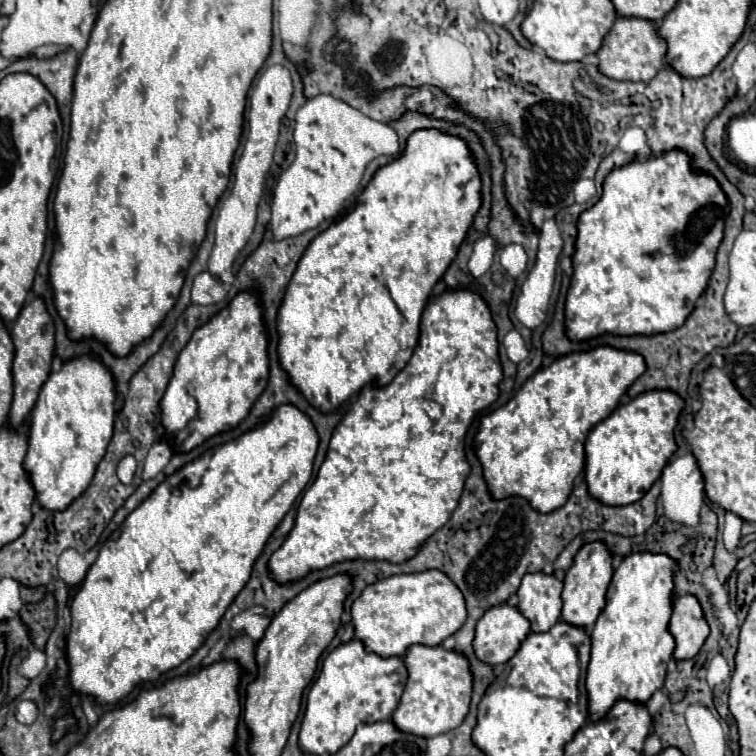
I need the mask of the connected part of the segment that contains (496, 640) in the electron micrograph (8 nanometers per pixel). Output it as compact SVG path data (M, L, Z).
M505 603L495 605L477 623L473 639L475 655L487 665L507 663L529 631L529 621L517 611L517 607Z

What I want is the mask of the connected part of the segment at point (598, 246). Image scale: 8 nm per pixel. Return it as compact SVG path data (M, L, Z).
M673 149L643 163L635 161L613 169L605 177L601 199L577 219L573 251L573 275L565 301L565 333L571 341L587 341L605 333L611 335L655 335L683 325L695 301L707 287L713 273L715 253L723 239L723 225L729 203L719 183L689 167L689 155Z

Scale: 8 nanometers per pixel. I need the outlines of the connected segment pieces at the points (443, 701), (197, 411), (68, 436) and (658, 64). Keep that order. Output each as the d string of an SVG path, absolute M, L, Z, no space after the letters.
M411 645L403 657L407 667L405 691L391 717L397 729L417 737L433 737L459 727L469 711L471 701L471 671L467 659L457 651L447 651L441 645Z
M239 293L223 311L219 311L203 327L199 327L193 333L191 341L181 351L175 363L175 373L163 395L163 401L159 401L163 439L169 441L175 453L189 453L209 437L239 425L247 417L257 397L263 393L269 377L269 359L267 359L267 333L261 317L263 307L259 303L259 295Z
M93 357L65 361L43 385L29 419L27 455L23 467L43 509L67 509L91 483L95 465L111 441L115 423L115 383L111 371Z
M619 17L603 37L603 45L595 53L599 71L617 81L649 81L665 65L665 41L657 35L657 27L647 19Z

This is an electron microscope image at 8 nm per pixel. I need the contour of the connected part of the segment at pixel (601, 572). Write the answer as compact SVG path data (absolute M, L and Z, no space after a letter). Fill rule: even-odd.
M601 541L581 547L581 551L577 553L571 569L565 573L563 595L561 595L561 599L563 599L561 619L567 621L569 625L579 625L583 629L591 627L595 623L595 619L599 617L603 605L605 605L605 593L607 593L611 575L613 575L611 553L607 551L607 547Z

